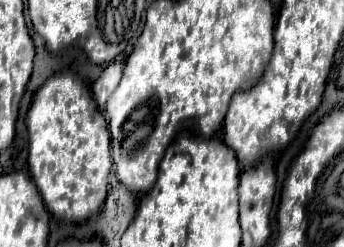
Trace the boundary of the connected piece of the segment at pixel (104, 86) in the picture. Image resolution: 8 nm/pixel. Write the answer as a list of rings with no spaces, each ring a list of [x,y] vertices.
[[[110,62],[110,64],[102,70],[102,74],[98,76],[98,80],[94,82],[92,92],[94,92],[96,104],[98,104],[100,108],[106,106],[106,100],[108,100],[108,96],[114,92],[114,88],[118,86],[120,76],[122,76],[122,62]]]

